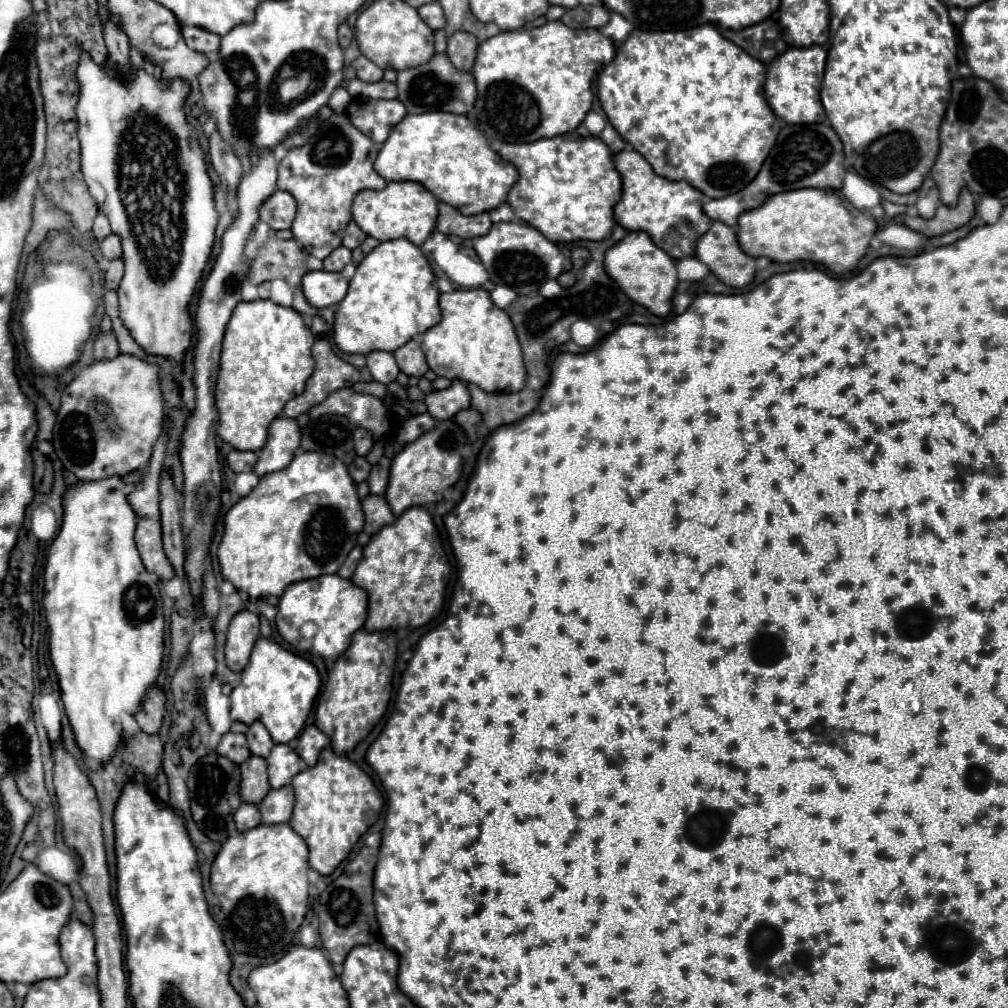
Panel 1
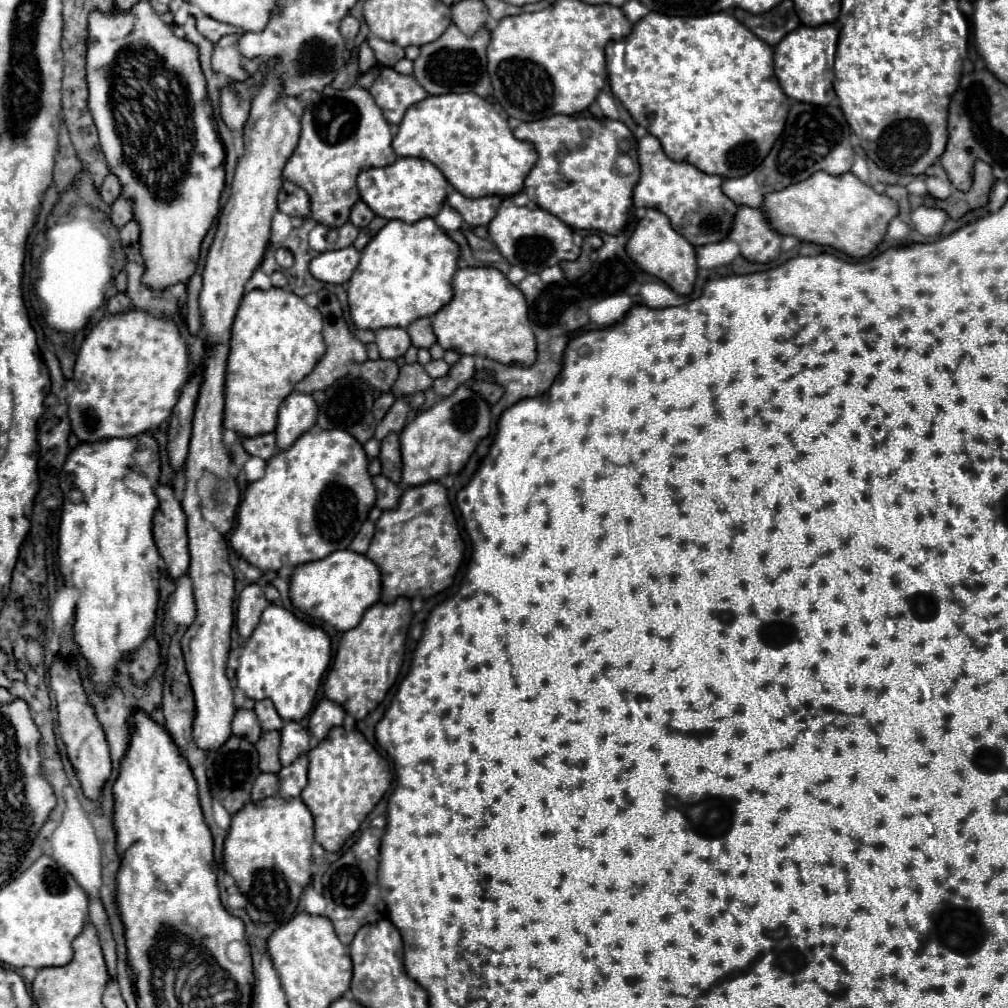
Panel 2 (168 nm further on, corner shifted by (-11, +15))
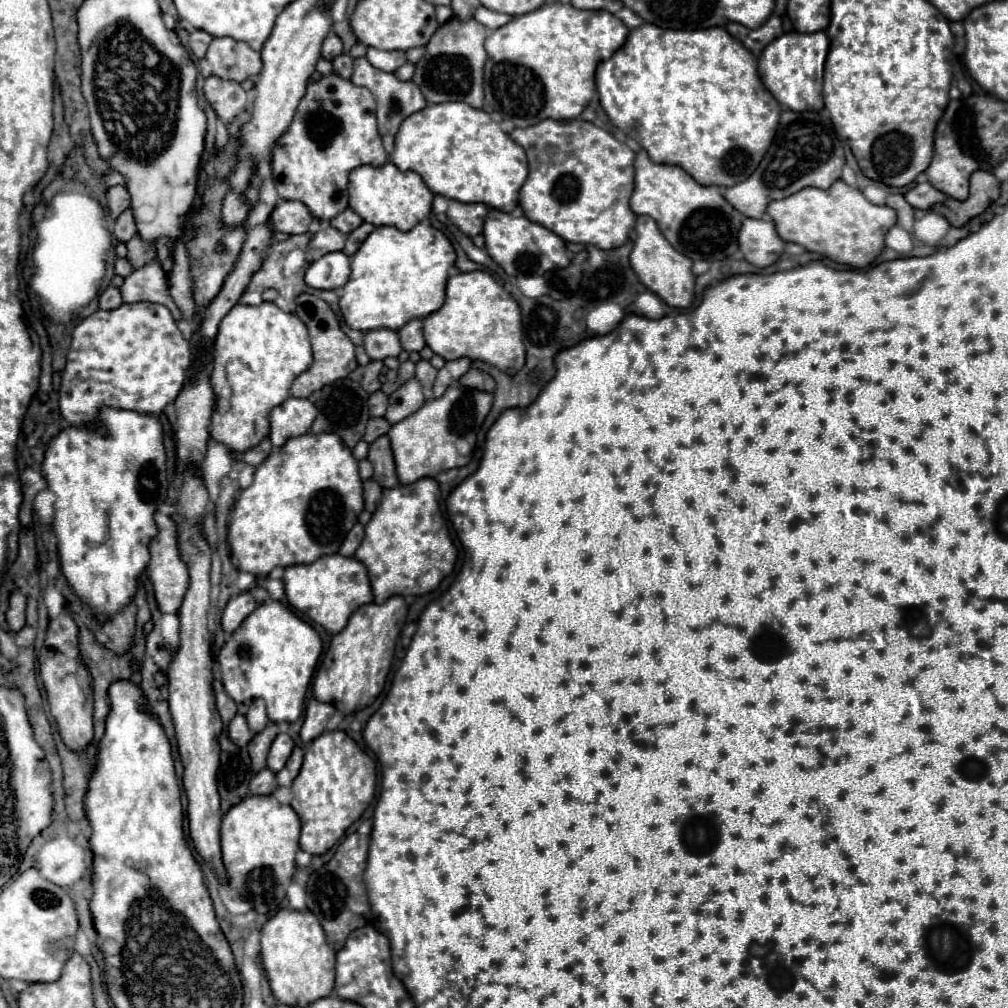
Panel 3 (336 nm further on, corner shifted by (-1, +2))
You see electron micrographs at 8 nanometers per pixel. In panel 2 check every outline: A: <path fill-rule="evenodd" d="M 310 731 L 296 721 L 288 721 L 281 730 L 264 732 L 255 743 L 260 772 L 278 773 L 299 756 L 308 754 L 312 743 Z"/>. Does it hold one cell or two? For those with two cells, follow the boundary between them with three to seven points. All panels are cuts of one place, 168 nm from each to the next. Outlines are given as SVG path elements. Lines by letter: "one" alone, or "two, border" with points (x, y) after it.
A: two, border (280, 730), (277, 756), (282, 766)

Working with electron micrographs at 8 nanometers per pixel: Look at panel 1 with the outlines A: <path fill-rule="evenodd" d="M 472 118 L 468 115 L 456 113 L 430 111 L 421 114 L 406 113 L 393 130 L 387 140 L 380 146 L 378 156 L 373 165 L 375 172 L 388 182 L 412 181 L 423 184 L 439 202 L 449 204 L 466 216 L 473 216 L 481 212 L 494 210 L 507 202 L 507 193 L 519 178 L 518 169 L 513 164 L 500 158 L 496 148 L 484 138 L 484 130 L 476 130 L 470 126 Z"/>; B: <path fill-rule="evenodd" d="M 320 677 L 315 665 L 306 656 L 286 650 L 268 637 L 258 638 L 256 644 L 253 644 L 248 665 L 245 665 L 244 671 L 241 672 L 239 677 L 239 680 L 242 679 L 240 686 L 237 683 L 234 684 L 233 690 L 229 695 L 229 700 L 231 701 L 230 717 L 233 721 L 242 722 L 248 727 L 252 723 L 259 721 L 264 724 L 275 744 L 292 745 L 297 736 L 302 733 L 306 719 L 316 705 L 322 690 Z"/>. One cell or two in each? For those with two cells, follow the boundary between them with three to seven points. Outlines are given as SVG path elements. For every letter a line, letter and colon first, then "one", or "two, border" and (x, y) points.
A: one
B: one

